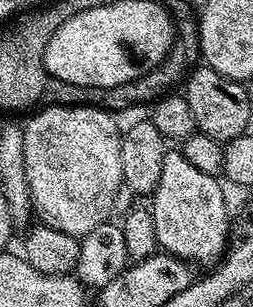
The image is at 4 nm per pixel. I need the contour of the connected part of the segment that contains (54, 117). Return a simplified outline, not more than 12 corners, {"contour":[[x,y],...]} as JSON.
{"contour":[[93,106],[24,131],[41,222],[79,239],[124,186],[122,131]]}

